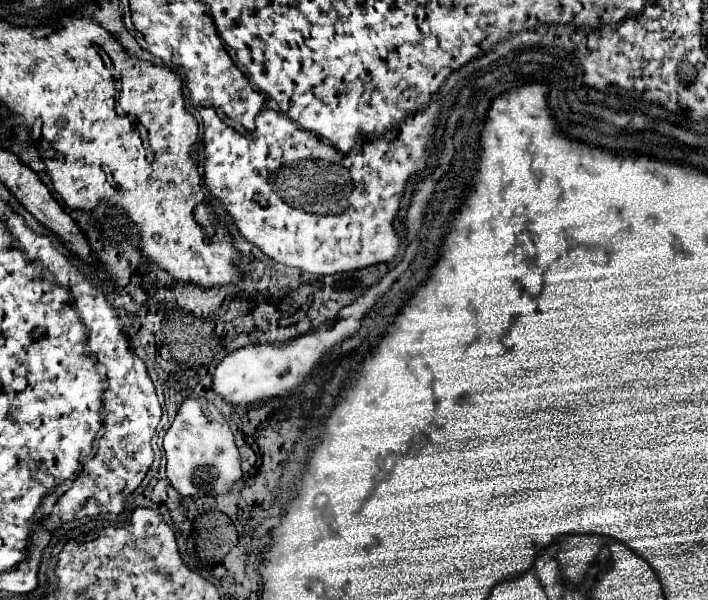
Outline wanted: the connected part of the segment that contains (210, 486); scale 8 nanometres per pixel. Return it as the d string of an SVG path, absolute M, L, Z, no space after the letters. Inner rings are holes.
M187 398L163 438L167 478L181 496L227 496L241 482L239 450L221 412L207 400Z

